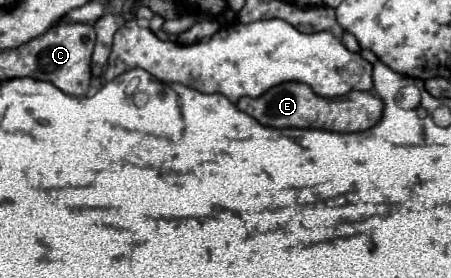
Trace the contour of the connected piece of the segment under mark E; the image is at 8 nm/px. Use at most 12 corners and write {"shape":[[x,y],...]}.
{"shape":[[280,83],[238,109],[264,127],[356,133],[380,121],[368,91],[320,97]]}

